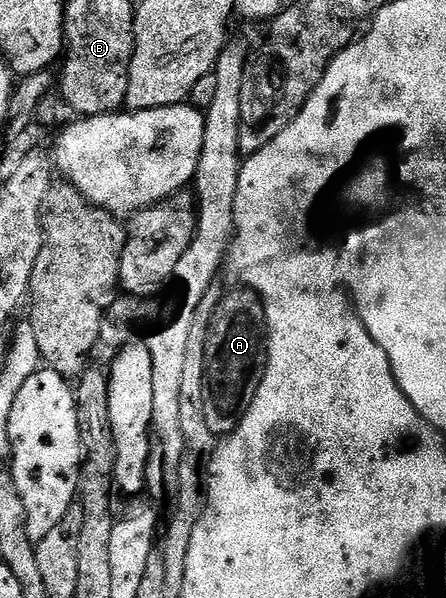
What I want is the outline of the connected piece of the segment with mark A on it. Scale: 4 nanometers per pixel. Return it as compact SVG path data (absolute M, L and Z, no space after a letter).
M240 286L237 292L232 292L223 297L219 308L216 309L211 324L208 326L208 337L206 338L206 358L204 359L204 417L206 426L212 431L213 437L223 438L229 436L231 432L240 425L250 402L254 402L254 394L258 394L258 386L264 377L264 365L266 363L266 321L264 318L264 303L255 292Z

